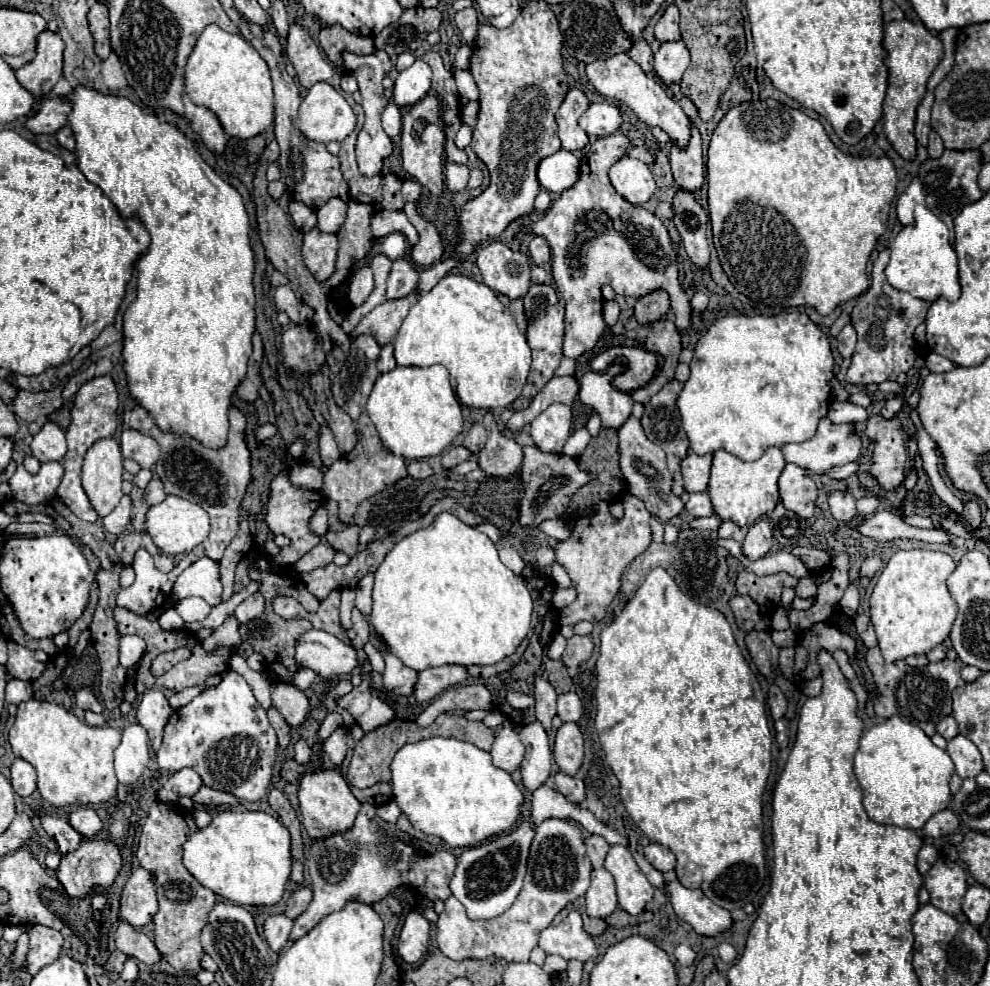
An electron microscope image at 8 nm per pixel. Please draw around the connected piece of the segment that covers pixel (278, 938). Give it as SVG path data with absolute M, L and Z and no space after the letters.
M271 915L265 923L263 923L263 935L269 943L269 947L279 953L285 943L287 943L287 937L291 933L291 927L293 927L293 919L289 919L287 915Z

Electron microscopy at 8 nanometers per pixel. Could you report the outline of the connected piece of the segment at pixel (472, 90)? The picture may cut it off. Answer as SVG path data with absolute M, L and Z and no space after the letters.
M453 69L453 77L455 77L455 83L457 83L457 89L459 89L461 97L465 97L465 99L477 99L479 91L477 91L475 79L473 79L473 75L471 75L469 69Z

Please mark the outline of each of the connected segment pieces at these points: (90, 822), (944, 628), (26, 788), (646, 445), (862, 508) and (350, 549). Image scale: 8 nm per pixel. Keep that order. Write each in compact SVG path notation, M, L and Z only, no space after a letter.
M77 807L67 817L69 825L81 835L95 835L101 829L101 819L97 817L93 807Z
M899 549L889 559L869 599L871 623L875 627L885 663L893 663L909 655L929 653L949 637L957 617L957 603L953 601L945 581L953 571L955 561L941 551Z
M15 759L11 765L11 785L21 797L29 797L37 789L37 775L31 763L25 759Z
M633 415L619 427L619 453L621 453L621 459L619 459L621 473L629 485L629 493L639 497L645 503L647 511L661 521L677 517L683 511L683 501L681 497L675 497L671 493L673 477L671 477L671 471L667 469L665 451L645 437L639 419Z
M865 496L857 500L858 513L862 516L872 515L879 506L879 499L873 496Z
M349 525L345 531L339 531L339 533L329 531L325 535L325 539L335 551L353 557L353 555L357 555L357 535L359 535L359 527L357 525Z

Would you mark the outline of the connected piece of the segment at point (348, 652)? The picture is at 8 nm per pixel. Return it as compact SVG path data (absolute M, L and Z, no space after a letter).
M311 629L297 641L295 659L301 669L313 669L323 679L347 675L357 667L355 649L335 635Z

